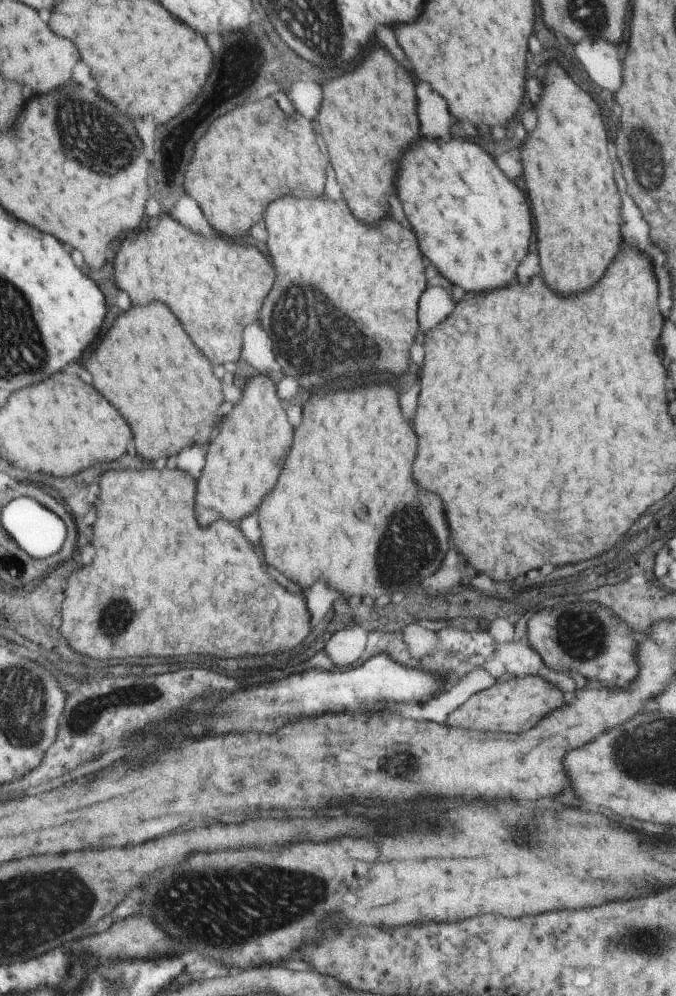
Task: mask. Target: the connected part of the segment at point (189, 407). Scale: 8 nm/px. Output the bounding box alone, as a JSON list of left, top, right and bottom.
[88,302,224,460]

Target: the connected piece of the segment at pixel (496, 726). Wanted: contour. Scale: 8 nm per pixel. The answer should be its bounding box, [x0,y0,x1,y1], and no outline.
[448,676,564,732]

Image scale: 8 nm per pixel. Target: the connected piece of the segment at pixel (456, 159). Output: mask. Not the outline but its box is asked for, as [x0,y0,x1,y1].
[398,140,530,292]

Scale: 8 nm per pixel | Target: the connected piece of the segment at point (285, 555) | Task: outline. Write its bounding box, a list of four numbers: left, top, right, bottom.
[260,386,448,606]

